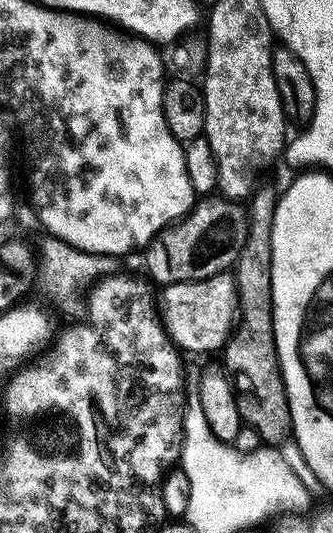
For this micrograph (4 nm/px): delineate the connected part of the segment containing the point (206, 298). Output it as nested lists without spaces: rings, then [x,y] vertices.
[[[223,273],[213,275],[200,281],[191,283],[167,283],[161,288],[162,292],[156,295],[156,312],[161,320],[163,330],[166,331],[167,339],[174,344],[179,352],[185,351],[214,351],[221,352],[226,346],[232,326],[236,321],[236,310],[238,307],[238,293],[234,288],[233,274]]]

